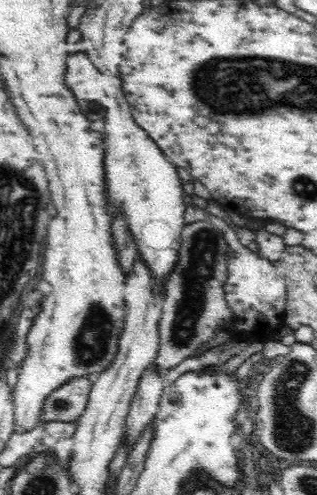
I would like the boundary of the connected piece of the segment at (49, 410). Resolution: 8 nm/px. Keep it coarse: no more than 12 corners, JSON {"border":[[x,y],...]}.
{"border":[[91,380],[65,381],[43,401],[41,421],[73,421],[82,416]]}

